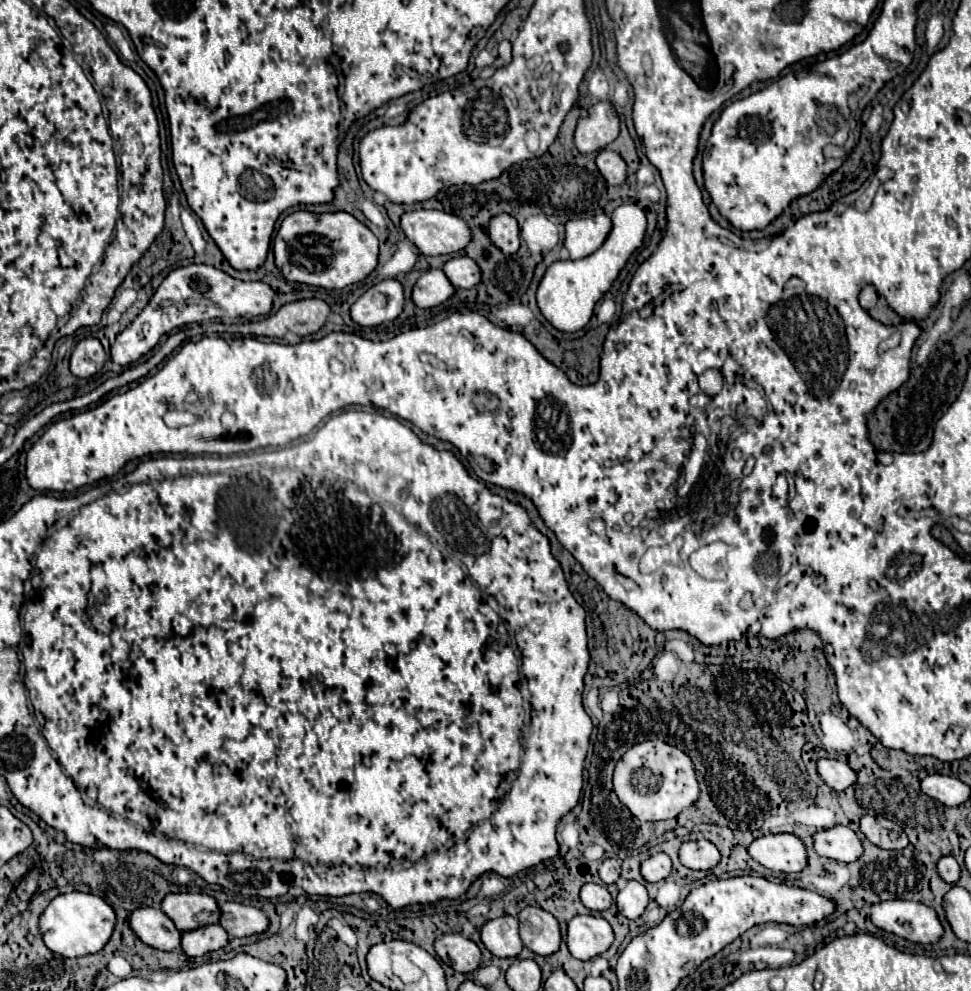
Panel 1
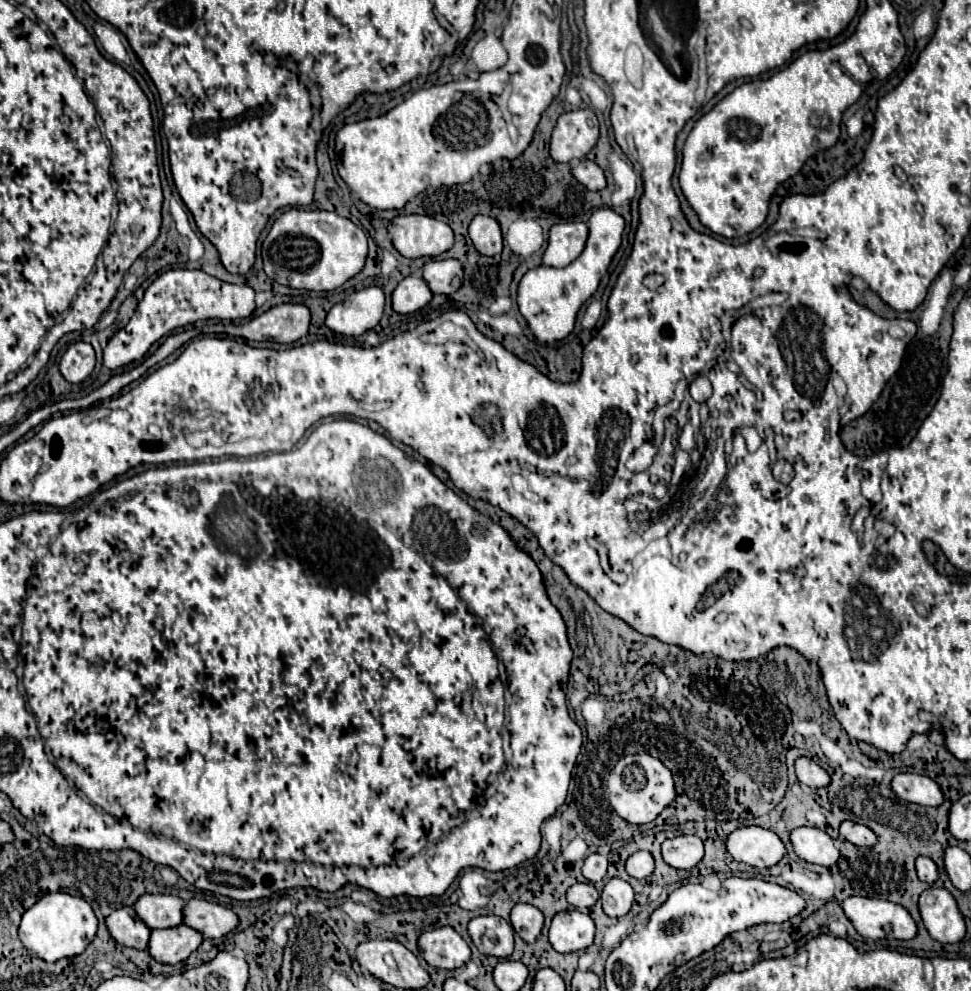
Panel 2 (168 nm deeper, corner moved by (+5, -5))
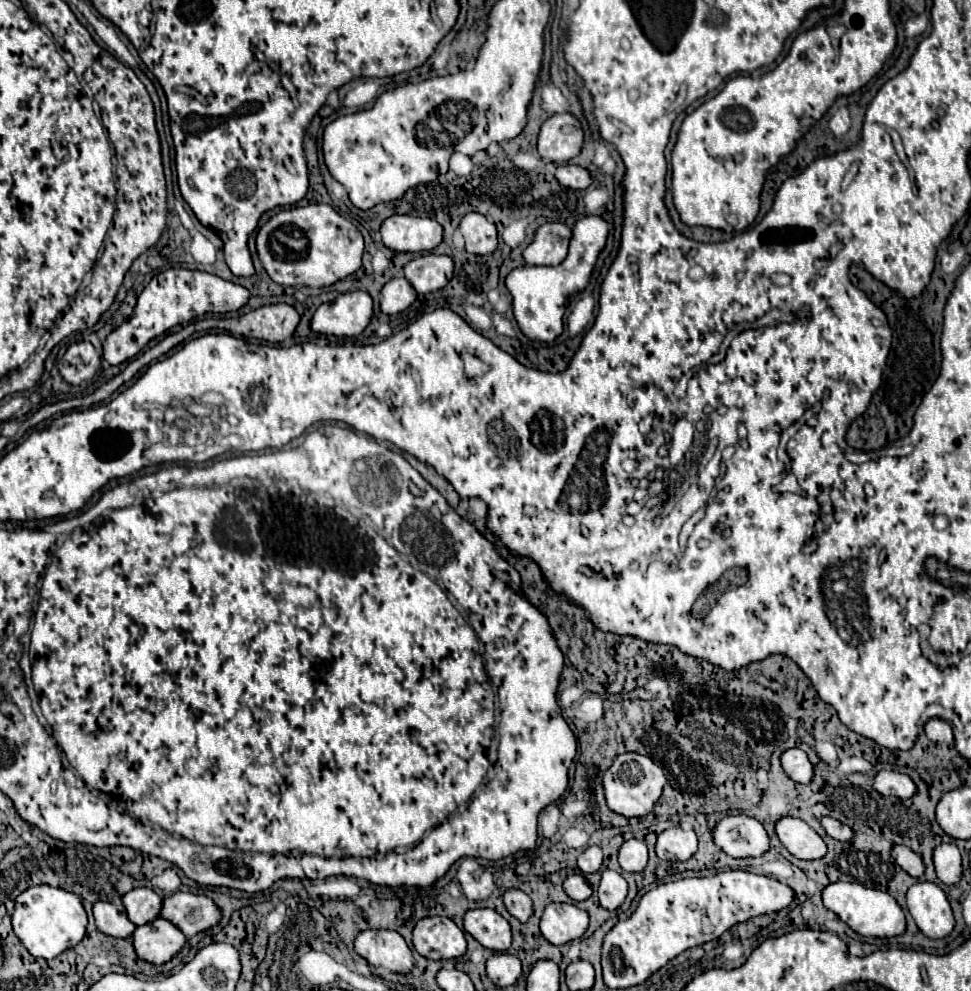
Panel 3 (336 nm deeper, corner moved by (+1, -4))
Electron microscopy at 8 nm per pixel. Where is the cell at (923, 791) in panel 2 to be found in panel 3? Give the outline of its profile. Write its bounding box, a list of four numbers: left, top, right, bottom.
[873,770,917,800]

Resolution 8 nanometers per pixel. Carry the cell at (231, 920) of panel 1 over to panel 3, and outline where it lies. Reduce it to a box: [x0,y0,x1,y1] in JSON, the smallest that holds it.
[159,892,221,938]

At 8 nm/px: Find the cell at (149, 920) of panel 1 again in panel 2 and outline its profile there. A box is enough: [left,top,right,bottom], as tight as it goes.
[105,907,151,949]

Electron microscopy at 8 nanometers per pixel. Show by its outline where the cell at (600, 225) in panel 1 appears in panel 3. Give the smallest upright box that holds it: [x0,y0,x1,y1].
[523,222,571,266]

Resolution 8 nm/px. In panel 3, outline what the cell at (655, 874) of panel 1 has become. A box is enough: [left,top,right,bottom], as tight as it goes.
[619,838,647,872]

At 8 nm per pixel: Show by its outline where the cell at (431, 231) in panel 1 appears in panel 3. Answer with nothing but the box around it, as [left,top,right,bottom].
[381,216,443,252]

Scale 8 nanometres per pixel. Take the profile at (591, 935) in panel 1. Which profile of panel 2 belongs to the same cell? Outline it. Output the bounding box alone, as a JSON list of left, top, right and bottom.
[549,911,595,953]

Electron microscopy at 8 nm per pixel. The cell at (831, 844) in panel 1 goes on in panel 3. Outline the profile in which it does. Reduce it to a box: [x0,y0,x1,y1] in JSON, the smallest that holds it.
[775,818,827,860]

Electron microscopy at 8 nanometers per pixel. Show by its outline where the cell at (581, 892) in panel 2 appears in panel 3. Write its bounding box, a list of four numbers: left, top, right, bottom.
[563,874,593,900]

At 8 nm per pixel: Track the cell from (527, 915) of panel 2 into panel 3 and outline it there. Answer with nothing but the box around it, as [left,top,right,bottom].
[503,888,533,922]

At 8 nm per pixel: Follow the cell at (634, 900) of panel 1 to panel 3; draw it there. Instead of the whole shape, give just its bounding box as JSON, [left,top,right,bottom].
[597,870,627,912]

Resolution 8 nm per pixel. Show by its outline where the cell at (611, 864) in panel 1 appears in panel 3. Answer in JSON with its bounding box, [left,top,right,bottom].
[577,846,603,874]

